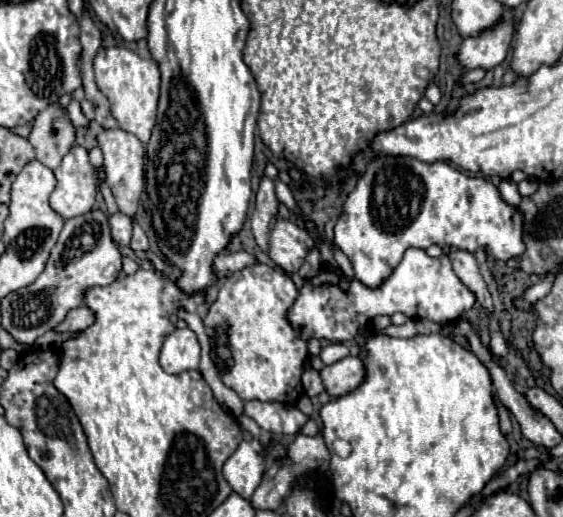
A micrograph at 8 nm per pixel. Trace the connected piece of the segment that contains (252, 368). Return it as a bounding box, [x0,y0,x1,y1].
[203,264,307,404]

